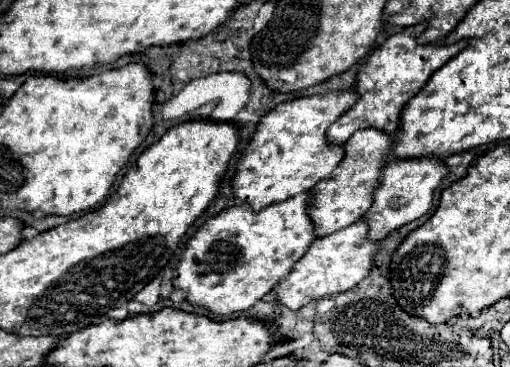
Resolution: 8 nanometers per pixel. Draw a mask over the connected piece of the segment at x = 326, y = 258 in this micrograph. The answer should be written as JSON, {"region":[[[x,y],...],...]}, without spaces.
{"region":[[[358,220],[352,226],[338,230],[336,234],[316,240],[316,244],[312,244],[310,250],[294,264],[292,272],[284,280],[280,280],[274,292],[278,300],[292,310],[298,310],[312,300],[348,292],[360,280],[364,280],[364,276],[368,276],[378,250],[380,250],[380,242],[368,240],[368,222]]]}

